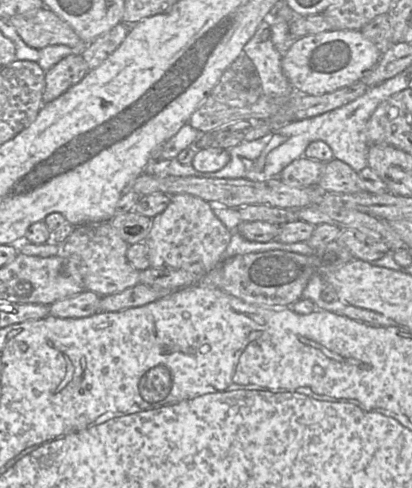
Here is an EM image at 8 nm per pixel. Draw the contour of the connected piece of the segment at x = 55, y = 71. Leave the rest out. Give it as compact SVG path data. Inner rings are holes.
M74 52L45 72L42 104L49 103L80 82L89 68L80 53Z

